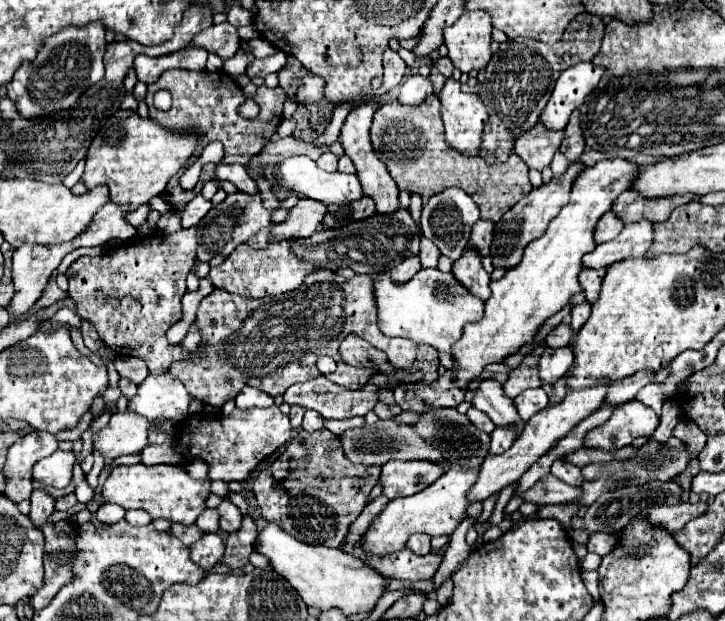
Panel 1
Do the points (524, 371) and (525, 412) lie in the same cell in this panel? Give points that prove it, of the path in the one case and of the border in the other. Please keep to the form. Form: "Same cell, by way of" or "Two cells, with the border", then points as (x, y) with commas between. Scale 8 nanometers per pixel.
Two cells, with the border (514, 400), (519, 394), (521, 394), (523, 390), (528, 390), (529, 388), (536, 388), (542, 386)

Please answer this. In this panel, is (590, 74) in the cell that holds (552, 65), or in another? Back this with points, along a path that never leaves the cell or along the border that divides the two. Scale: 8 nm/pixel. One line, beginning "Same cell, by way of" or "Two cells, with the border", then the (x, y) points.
Two cells, with the border (540, 121), (541, 114), (547, 102), (550, 102), (551, 94), (555, 89), (555, 82), (563, 73), (563, 70), (575, 66), (579, 62), (592, 61)

